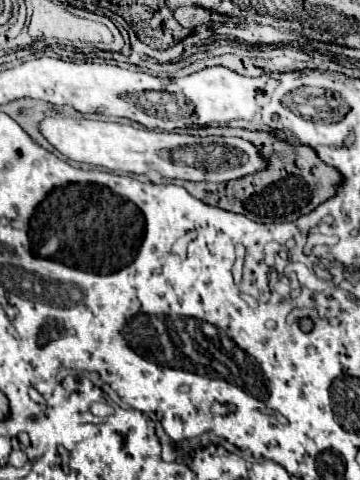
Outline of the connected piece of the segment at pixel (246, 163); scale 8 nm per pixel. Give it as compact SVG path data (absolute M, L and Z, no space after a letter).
M63 115L45 117L39 123L39 131L67 159L107 171L149 173L155 169L167 179L229 181L265 167L265 161L257 155L257 149L249 141L237 137L193 137L121 125L115 121L93 121L85 117Z

